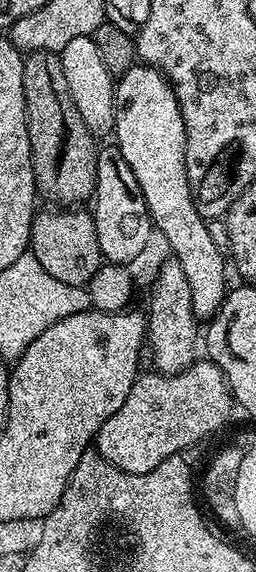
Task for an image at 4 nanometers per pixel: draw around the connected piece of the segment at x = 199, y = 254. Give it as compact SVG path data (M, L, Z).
M143 62L126 70L115 86L115 147L122 150L122 158L130 162L130 170L138 178L155 231L168 239L171 255L182 262L182 270L190 281L190 302L197 321L211 321L230 288L228 272L224 269L226 256L216 244L213 229L208 229L209 221L194 206L186 178L186 126L174 90L159 70Z

